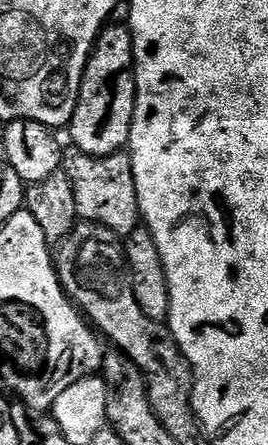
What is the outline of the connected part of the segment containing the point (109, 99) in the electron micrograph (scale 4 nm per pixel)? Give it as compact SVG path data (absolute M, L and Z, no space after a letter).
M126 24L104 25L91 47L87 66L81 79L81 91L69 132L74 148L94 157L107 157L128 148L135 114L135 48Z

